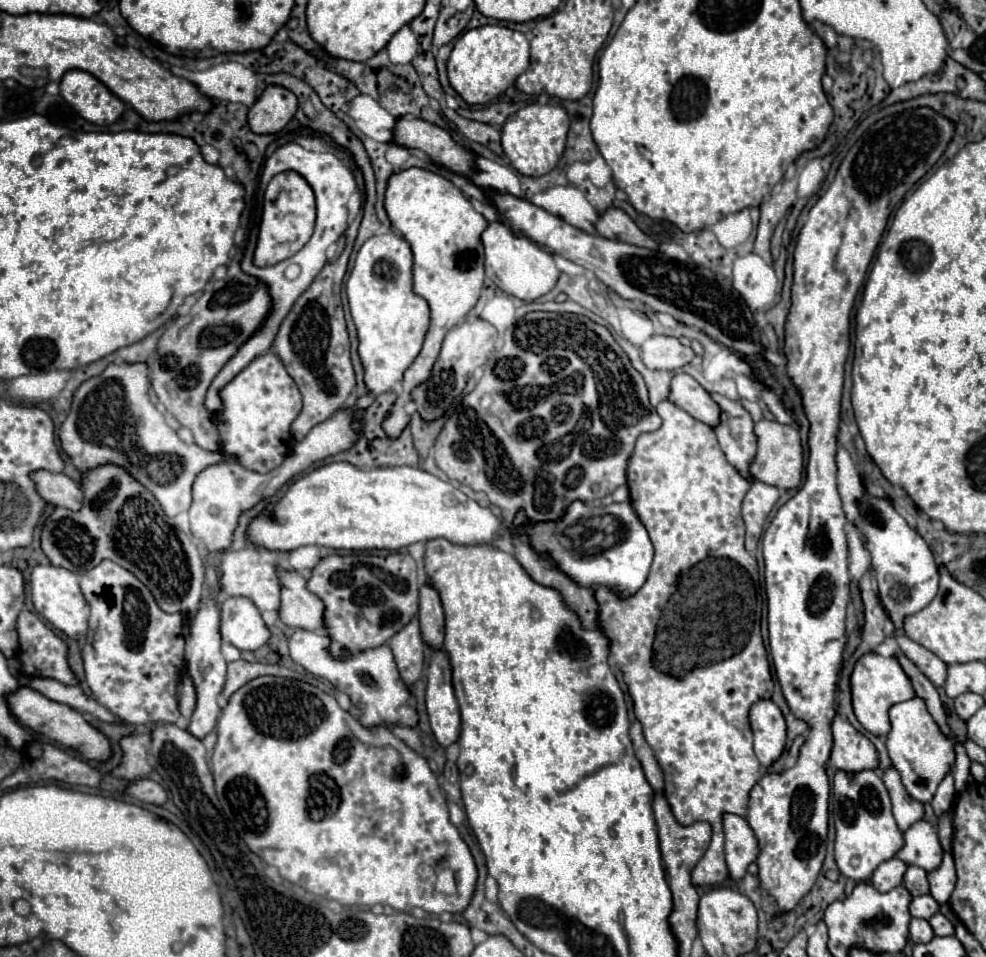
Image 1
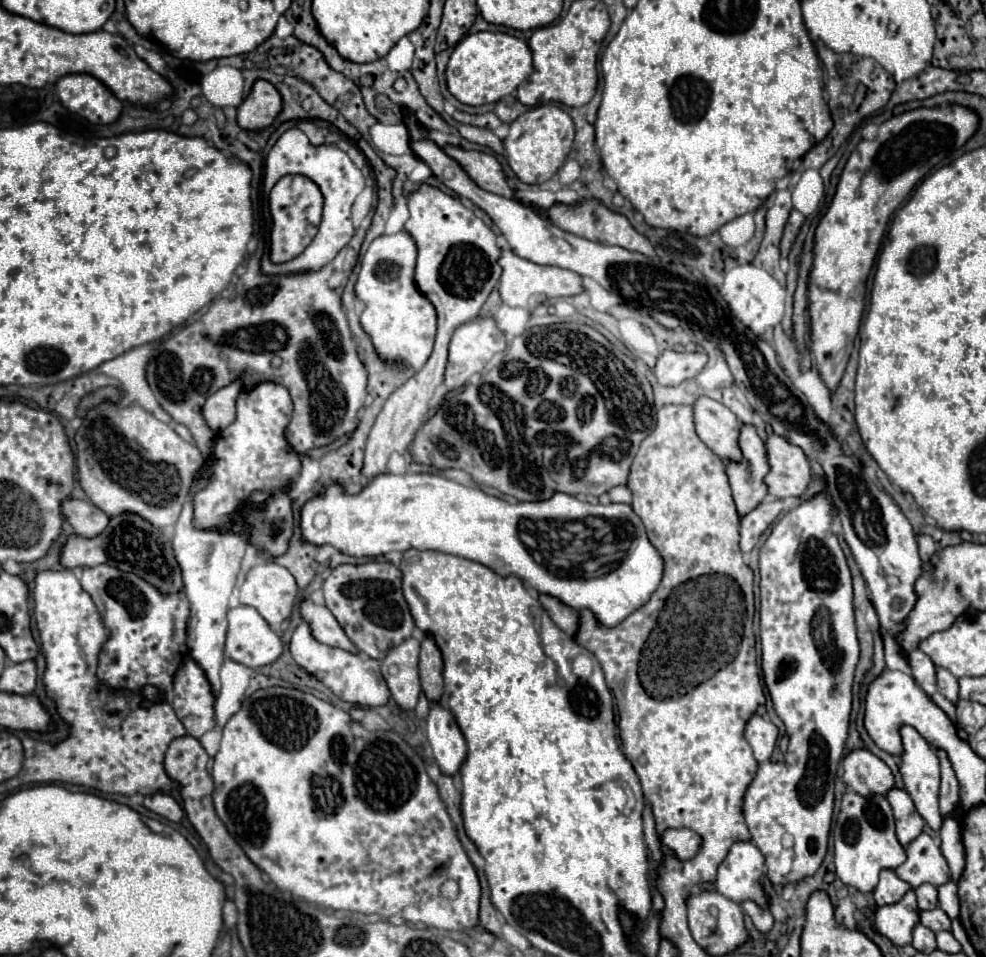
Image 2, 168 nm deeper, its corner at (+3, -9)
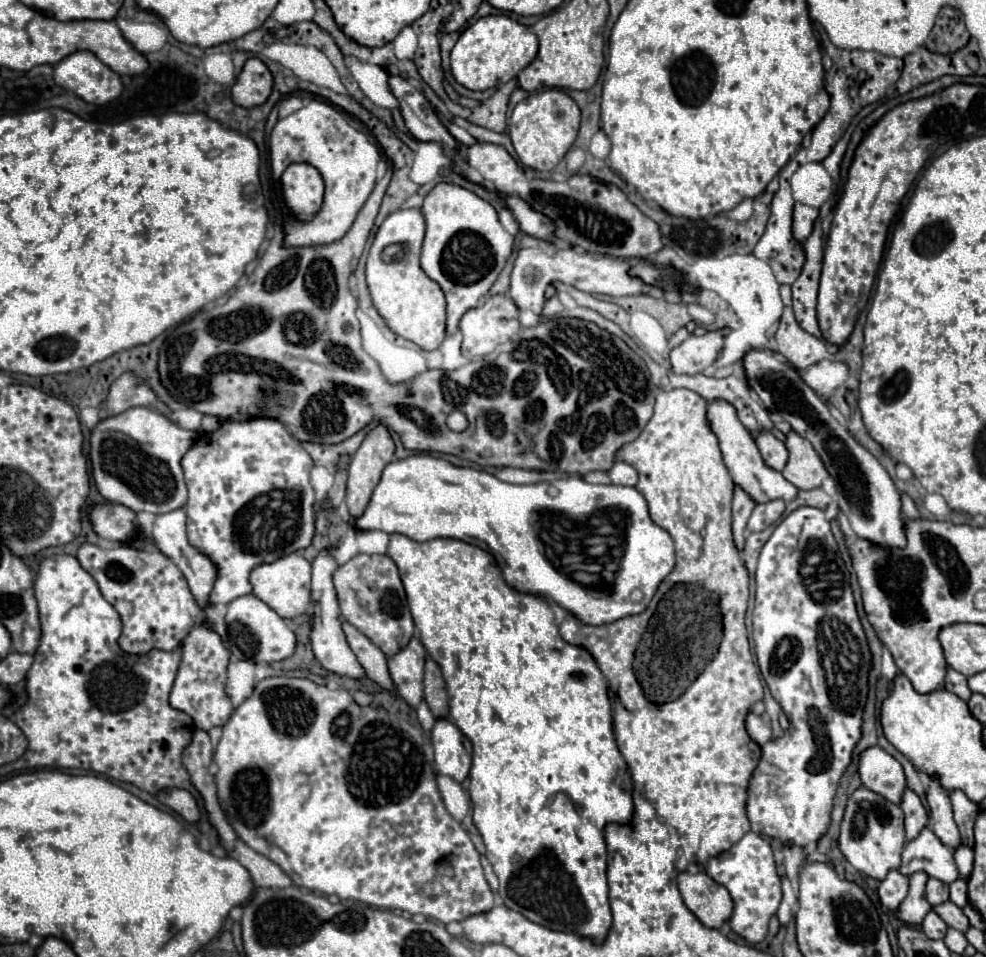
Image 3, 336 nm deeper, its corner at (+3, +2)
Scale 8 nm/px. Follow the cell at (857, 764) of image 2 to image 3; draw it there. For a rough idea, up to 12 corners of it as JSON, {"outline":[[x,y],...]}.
{"outline":[[881,747],[861,755],[867,789],[901,803],[903,767]]}

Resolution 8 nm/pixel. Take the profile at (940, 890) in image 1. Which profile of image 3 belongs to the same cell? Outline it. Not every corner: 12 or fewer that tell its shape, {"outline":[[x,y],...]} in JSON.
{"outline":[[957,879],[951,887],[951,901],[957,907],[969,903],[967,881]]}

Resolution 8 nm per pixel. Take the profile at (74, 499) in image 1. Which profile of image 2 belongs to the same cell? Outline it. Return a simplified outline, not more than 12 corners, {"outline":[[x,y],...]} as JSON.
{"outline":[[65,498],[61,512],[87,538],[103,532],[109,516],[89,500]]}

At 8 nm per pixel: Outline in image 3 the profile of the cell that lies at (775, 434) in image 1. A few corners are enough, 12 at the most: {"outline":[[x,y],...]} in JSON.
{"outline":[[795,431],[783,477],[799,489],[819,487],[829,473],[813,445]]}

